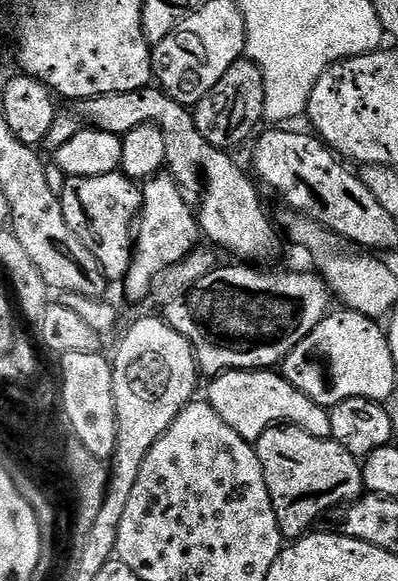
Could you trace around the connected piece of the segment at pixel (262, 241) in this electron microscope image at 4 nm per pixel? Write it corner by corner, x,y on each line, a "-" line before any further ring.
145,87
138,91
126,91
125,93
111,93
110,95
102,95
101,97
90,97
81,100
79,105
79,116
94,129
123,135
134,131
134,127
138,127
139,125
154,124
160,128
162,139
166,139
166,159
164,160
164,164
167,172
174,178
177,187
180,188
180,194
188,202
196,203
196,200
200,200
200,209
198,205
200,229
207,240
209,237
213,241
209,241
213,246
219,247
221,250
224,248
226,252
233,253
236,256
233,258
239,259
244,263
268,261
279,251
281,234
278,232
274,221
274,226
272,226
272,221
268,218
268,213
264,210
263,203
260,202
261,190
258,188
257,182
251,176
248,178
236,166
236,161
232,158
233,154
231,152
214,147
210,143
206,143
206,139
202,139
202,131
198,131
196,118
189,106
178,103
159,87

